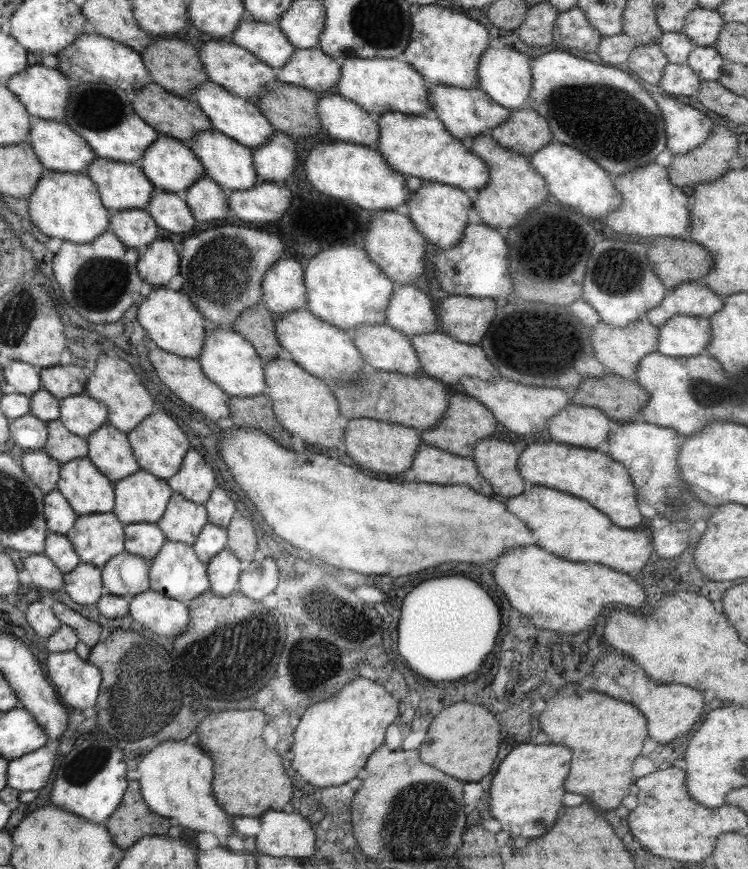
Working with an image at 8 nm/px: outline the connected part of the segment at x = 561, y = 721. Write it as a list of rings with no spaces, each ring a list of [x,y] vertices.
[[[585,688],[577,690],[577,694],[569,694],[569,690],[565,689],[548,702],[545,714],[540,716],[540,723],[551,744],[563,744],[573,752],[569,776],[563,784],[565,792],[577,794],[579,788],[579,794],[597,806],[617,808],[631,786],[631,764],[639,756],[643,738],[648,737],[646,720],[639,710],[631,704]]]

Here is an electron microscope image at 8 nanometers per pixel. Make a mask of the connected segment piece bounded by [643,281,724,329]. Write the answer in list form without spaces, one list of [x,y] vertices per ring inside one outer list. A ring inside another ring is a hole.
[[[701,281],[682,282],[668,291],[659,306],[647,311],[644,320],[656,329],[675,314],[709,318],[723,307],[724,299],[710,291]]]

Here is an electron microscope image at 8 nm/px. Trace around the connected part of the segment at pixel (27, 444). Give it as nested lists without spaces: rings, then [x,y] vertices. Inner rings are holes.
[[[27,413],[8,421],[10,447],[17,453],[41,450],[46,441],[46,426],[42,420]]]

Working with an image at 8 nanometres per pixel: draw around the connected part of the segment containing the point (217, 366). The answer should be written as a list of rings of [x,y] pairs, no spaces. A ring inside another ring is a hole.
[[[227,326],[207,332],[196,361],[199,362],[203,374],[230,397],[252,397],[266,392],[263,362],[256,350],[250,342]]]

